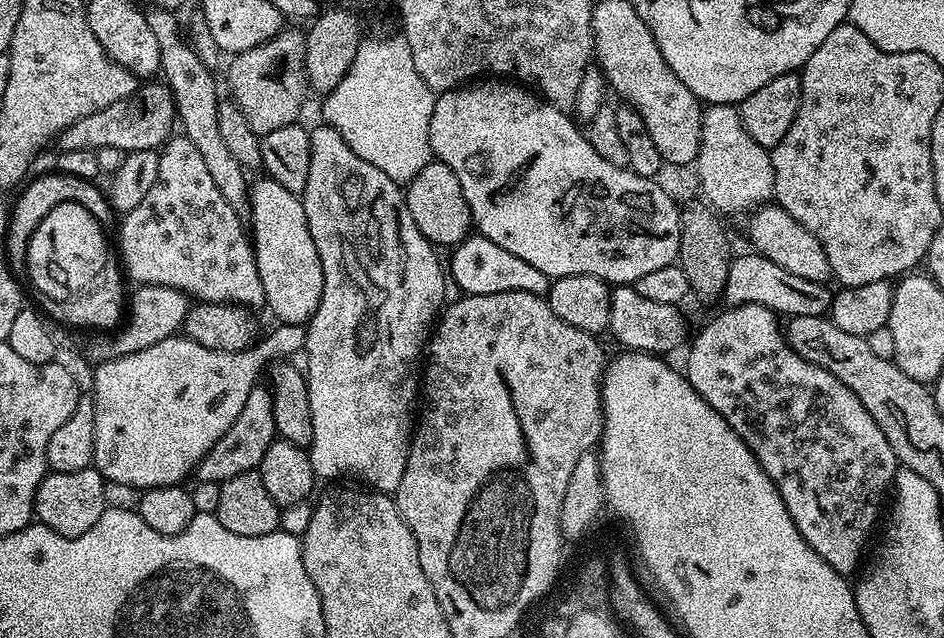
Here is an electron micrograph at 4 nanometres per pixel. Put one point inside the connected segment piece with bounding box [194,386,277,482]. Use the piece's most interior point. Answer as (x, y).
(240, 450)

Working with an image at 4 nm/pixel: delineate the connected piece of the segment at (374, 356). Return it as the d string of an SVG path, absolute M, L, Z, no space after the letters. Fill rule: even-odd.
M327 126L319 127L311 129L310 174L306 178L306 186L302 193L306 222L310 226L310 238L314 238L314 246L318 246L318 258L322 258L324 275L322 302L318 302L318 310L314 310L311 320L306 325L308 337L303 346L303 351L308 352L306 379L310 394L310 414L314 418L314 438L310 449L312 468L321 481L336 480L339 476L357 476L368 483L365 485L369 489L392 494L395 493L398 482L402 482L402 470L406 470L408 445L414 431L414 413L418 408L418 393L422 388L422 357L425 355L434 321L441 315L442 305L445 303L446 268L443 263L440 265L440 260L436 257L437 249L424 237L422 230L418 230L414 218L410 218L410 210L404 200L401 185L386 178L386 174L382 174L378 166L370 166L370 162L358 158L358 154L354 154L354 150L346 146L338 130Z

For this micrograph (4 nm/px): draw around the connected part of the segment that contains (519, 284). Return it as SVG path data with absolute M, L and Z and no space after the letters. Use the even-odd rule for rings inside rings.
M477 232L455 245L451 252L453 254L450 262L448 261L448 272L460 288L459 291L465 295L526 292L545 297L549 292L551 277Z

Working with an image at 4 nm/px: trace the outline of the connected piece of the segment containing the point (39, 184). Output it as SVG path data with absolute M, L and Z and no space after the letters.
M59 170L51 171L44 172L41 176L34 177L35 175L33 175L19 189L19 192L21 191L20 197L16 201L13 199L10 204L8 235L3 237L2 244L5 244L5 248L2 248L2 252L8 258L8 266L12 269L12 275L17 278L23 277L27 273L28 247L34 230L38 230L38 226L42 226L42 220L46 218L46 214L50 214L50 210L54 210L54 206L62 206L62 202L81 204L83 208L90 210L90 214L94 214L94 218L98 223L105 226L111 226L112 223L112 225L115 225L118 220L117 212L112 209L107 195L102 191L101 185L99 188L99 183L74 178L70 174Z

